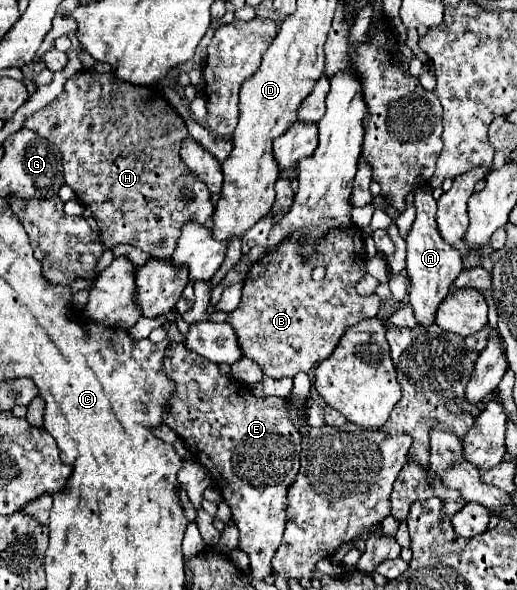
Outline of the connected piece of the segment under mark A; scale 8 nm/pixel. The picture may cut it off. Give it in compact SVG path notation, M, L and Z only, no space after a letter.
M427 189L425 193L421 193L421 191L415 193L415 209L417 209L417 219L415 219L409 235L405 237L407 273L411 279L409 301L411 301L415 319L423 327L429 327L435 323L435 311L441 305L441 301L447 297L451 283L455 281L457 273L461 273L461 269L463 269L463 263L461 263L461 253L457 249L453 249L451 245L447 245L437 231L437 223L435 223L437 203L431 195L431 189Z

